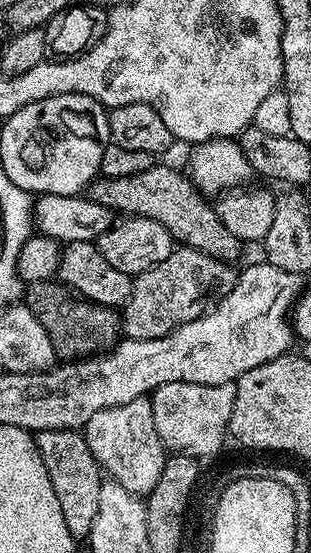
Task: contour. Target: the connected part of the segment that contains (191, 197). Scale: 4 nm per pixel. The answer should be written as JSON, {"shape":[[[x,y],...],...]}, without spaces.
{"shape":[[[152,163],[145,171],[141,171],[132,177],[105,177],[100,175],[91,182],[89,197],[90,200],[109,207],[116,214],[123,213],[119,215],[144,217],[161,222],[169,231],[172,242],[178,243],[180,246],[196,249],[199,252],[204,252],[205,255],[216,257],[216,259],[228,263],[235,263],[235,260],[239,257],[241,243],[237,239],[237,235],[232,235],[225,228],[225,223],[221,223],[214,204],[196,189],[188,174],[186,172],[178,173],[171,165]]]}

